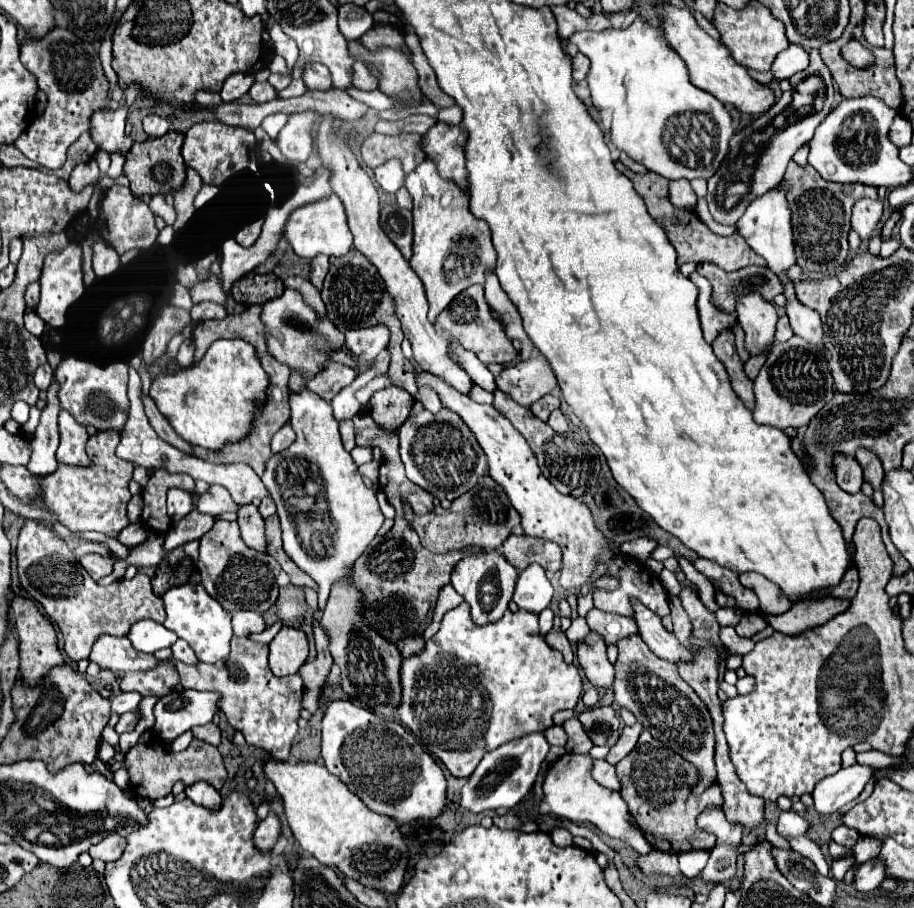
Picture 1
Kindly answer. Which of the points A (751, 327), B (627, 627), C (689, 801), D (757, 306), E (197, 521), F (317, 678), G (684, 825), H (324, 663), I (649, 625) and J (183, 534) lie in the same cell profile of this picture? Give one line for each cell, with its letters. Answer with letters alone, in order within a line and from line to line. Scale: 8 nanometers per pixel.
A D
B
C G
E J
F H
I

